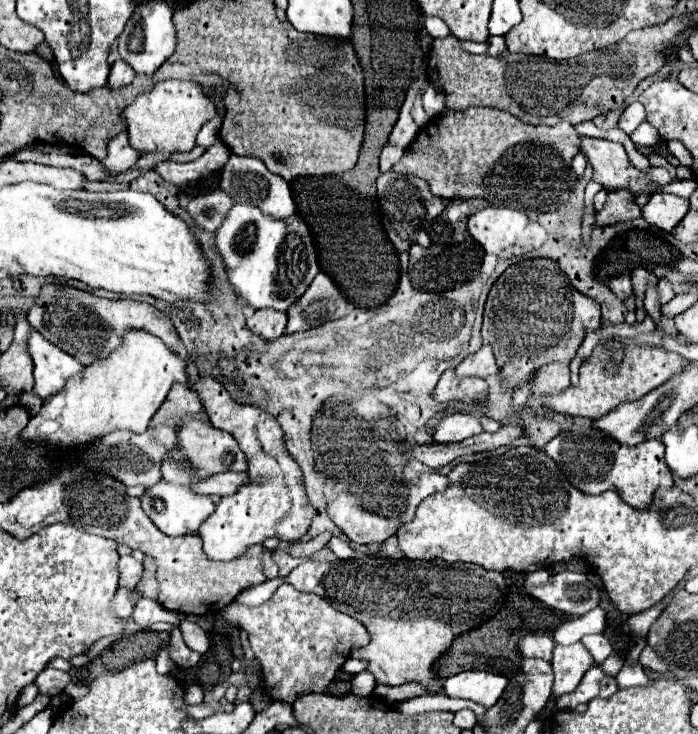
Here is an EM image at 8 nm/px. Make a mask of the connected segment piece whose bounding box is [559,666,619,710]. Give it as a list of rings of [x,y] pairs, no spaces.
[[[593,666],[585,672],[585,676],[583,676],[583,680],[575,692],[559,698],[559,708],[561,710],[573,710],[577,704],[589,702],[595,696],[609,698],[617,690],[619,690],[619,686],[615,682],[615,676],[609,676],[599,666]]]

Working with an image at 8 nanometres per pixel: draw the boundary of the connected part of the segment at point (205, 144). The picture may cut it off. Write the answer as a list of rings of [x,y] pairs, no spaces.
[[[219,108],[217,110],[217,116],[201,128],[201,132],[197,136],[197,144],[201,148],[209,148],[209,146],[213,146],[217,142],[217,138],[219,138],[217,134],[219,134],[219,128],[221,128],[221,116],[223,116],[223,110]]]

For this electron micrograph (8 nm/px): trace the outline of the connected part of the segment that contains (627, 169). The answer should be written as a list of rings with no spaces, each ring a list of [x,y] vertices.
[[[581,138],[581,152],[589,158],[591,166],[593,166],[593,180],[599,182],[605,190],[617,190],[617,188],[625,188],[629,190],[633,196],[651,196],[651,186],[657,184],[657,188],[667,186],[671,182],[671,176],[665,168],[657,168],[657,166],[649,166],[649,170],[637,170],[625,148],[617,142],[609,142],[609,140],[597,140],[597,138]]]

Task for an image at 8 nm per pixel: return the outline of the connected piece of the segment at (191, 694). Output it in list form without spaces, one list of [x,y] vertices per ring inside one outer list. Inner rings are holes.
[[[197,684],[189,686],[189,688],[185,690],[185,702],[187,702],[187,704],[191,704],[191,706],[201,704],[201,702],[203,702],[203,690],[201,690]]]

